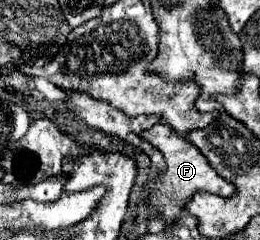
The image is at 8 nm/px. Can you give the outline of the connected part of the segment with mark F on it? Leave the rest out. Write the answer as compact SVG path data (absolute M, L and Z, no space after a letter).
M158 123L152 129L144 131L142 137L146 137L146 141L150 141L152 145L158 145L158 149L166 161L166 171L162 175L158 175L152 183L148 183L148 189L152 189L152 205L162 207L162 217L166 219L166 223L174 223L180 217L180 213L186 209L186 201L190 197L194 197L194 193L198 193L198 191L214 193L220 197L232 197L236 193L234 185L230 181L226 183L224 177L214 173L214 169L210 167L206 157L202 157L202 153L198 153L198 149L194 149L194 145L190 145L190 141L186 141L186 135L170 133L168 125Z

